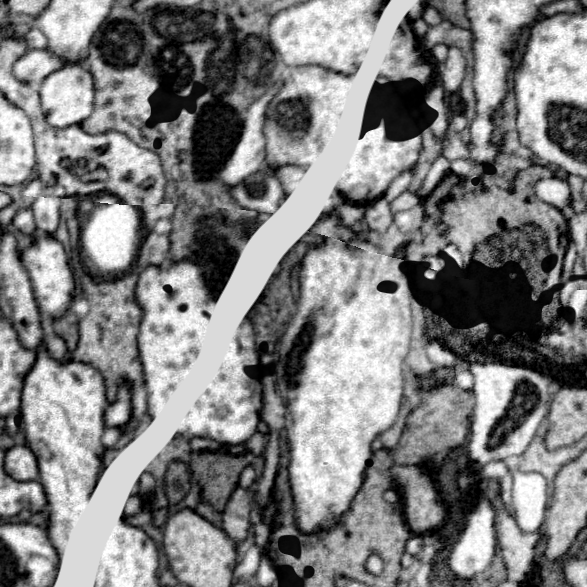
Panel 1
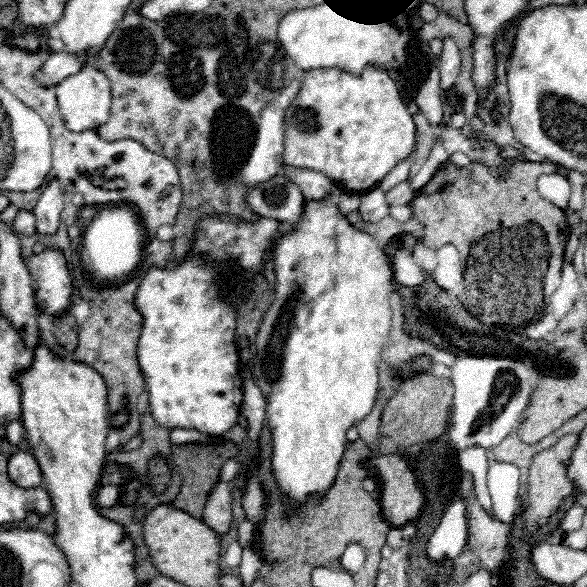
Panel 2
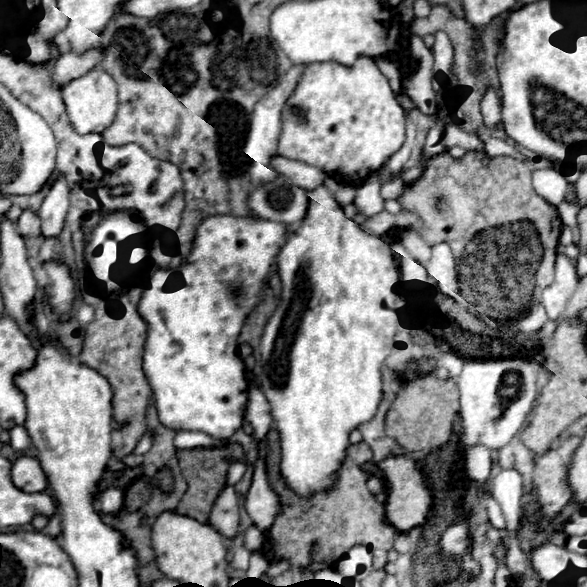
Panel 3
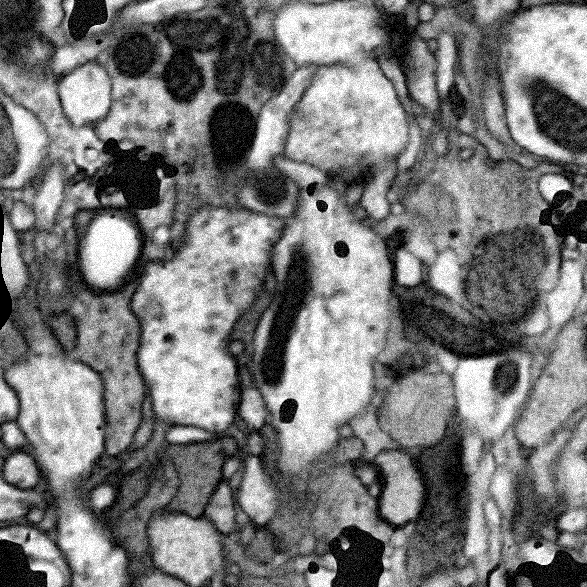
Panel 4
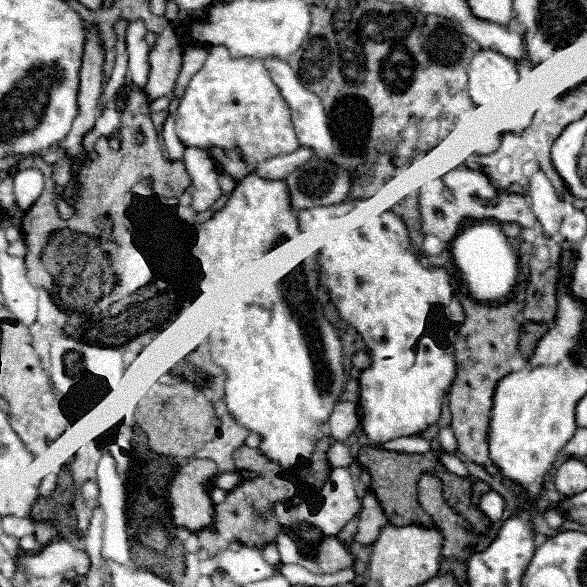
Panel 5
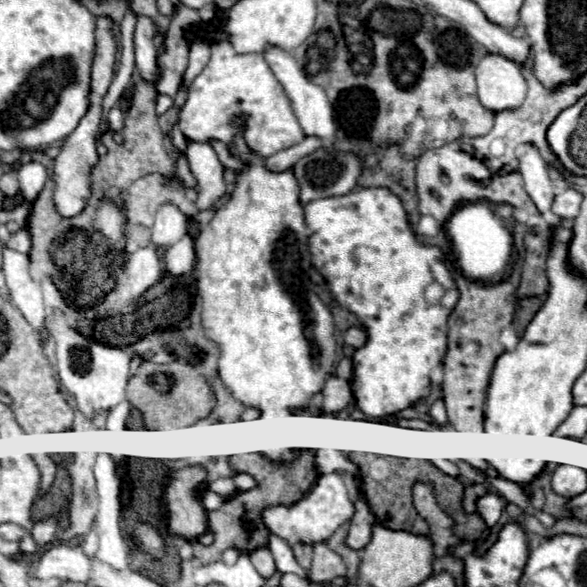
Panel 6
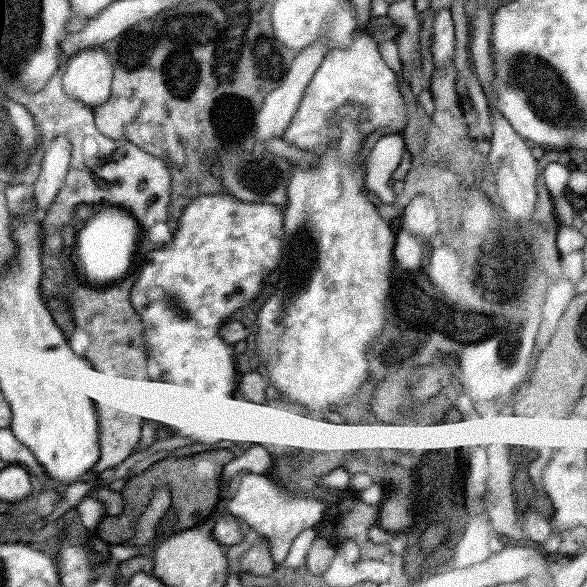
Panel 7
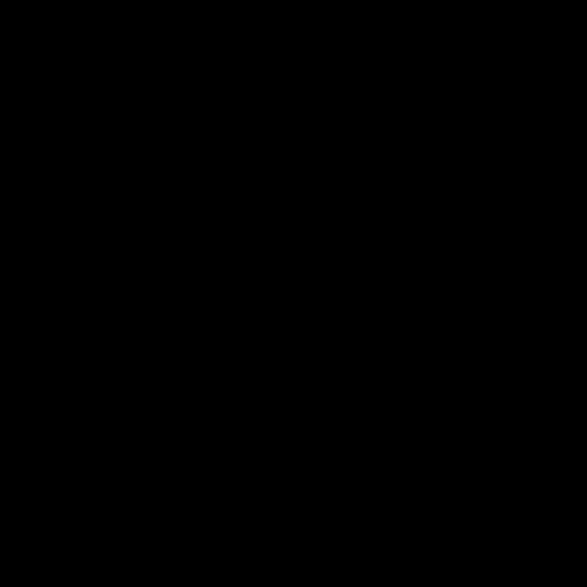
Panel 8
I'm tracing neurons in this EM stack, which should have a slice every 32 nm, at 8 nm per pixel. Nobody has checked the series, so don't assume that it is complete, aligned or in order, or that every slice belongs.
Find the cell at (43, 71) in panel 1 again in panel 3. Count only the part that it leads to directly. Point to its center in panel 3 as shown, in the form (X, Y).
(69, 66)

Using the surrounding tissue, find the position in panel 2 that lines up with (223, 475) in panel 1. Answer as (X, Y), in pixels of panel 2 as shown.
(205, 468)

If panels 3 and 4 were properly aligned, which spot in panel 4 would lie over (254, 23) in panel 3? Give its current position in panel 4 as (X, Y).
(260, 27)

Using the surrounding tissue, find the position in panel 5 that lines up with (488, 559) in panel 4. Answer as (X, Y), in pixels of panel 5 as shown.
(102, 564)

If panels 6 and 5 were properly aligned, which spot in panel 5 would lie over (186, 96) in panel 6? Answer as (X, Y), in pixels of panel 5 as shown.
(182, 97)

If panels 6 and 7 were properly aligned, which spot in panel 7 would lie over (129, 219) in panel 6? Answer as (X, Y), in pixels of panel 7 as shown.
(459, 215)

